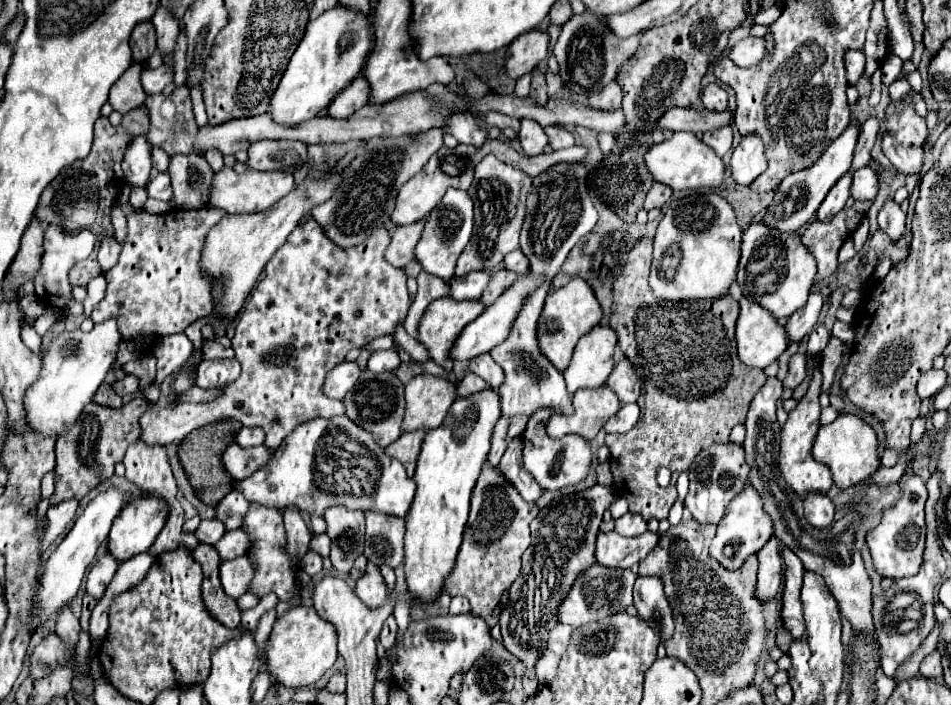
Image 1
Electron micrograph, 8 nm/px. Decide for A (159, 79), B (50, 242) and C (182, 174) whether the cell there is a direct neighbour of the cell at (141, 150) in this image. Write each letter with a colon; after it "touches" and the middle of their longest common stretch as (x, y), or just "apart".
A: apart
B: apart
C: apart

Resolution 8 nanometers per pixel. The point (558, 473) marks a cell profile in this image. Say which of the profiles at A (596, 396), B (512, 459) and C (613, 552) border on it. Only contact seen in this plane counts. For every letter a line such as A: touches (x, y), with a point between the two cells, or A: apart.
A: touches (564, 434)
B: touches (526, 468)
C: apart

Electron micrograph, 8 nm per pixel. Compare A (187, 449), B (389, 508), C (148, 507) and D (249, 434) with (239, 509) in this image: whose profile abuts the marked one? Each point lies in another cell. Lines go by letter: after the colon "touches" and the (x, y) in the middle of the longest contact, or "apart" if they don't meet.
A: touches (224, 496)
B: touches (243, 494)
C: apart
D: apart

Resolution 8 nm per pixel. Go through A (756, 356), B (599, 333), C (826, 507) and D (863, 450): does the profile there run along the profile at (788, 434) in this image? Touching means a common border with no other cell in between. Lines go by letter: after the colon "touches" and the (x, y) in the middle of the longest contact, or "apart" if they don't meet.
A: apart
B: apart
C: touches (814, 491)
D: touches (818, 460)

